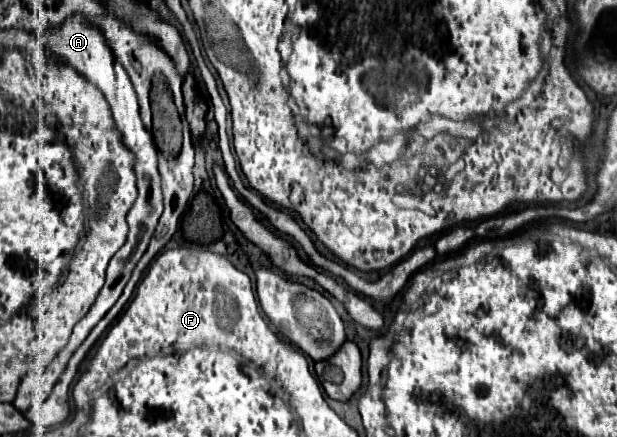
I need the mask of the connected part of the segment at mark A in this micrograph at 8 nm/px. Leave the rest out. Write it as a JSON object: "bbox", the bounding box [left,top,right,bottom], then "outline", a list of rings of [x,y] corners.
{"bbox":[44,16,162,396],"outline":[[[74,16],[70,20],[66,20],[62,24],[62,28],[50,30],[50,50],[54,56],[58,56],[58,60],[66,60],[66,64],[70,64],[70,68],[74,68],[76,72],[82,72],[82,76],[86,76],[86,80],[92,80],[92,84],[106,96],[106,102],[110,104],[110,112],[114,116],[114,126],[118,128],[118,132],[122,132],[122,142],[126,144],[126,148],[130,148],[130,152],[134,152],[134,174],[136,174],[136,184],[138,184],[138,198],[132,204],[126,222],[130,224],[130,232],[126,238],[126,244],[114,254],[114,260],[110,260],[108,272],[106,272],[106,284],[102,288],[102,292],[98,294],[94,306],[90,308],[90,312],[74,326],[74,332],[70,336],[68,346],[56,356],[56,360],[50,364],[50,368],[44,372],[46,376],[46,384],[44,384],[44,396],[48,396],[54,388],[54,384],[58,382],[58,376],[62,376],[62,372],[66,370],[66,364],[70,360],[70,356],[78,350],[78,344],[82,344],[82,340],[86,340],[86,336],[90,334],[90,328],[94,328],[94,324],[98,324],[98,320],[102,320],[102,316],[116,304],[116,300],[120,298],[132,270],[136,268],[138,260],[142,258],[142,254],[148,248],[148,242],[156,230],[158,218],[162,214],[162,192],[160,192],[160,174],[158,174],[158,150],[152,142],[152,136],[148,134],[148,130],[144,128],[142,120],[140,120],[140,112],[138,112],[138,100],[136,100],[136,92],[132,88],[130,78],[126,76],[126,70],[116,62],[114,54],[110,52],[102,32],[98,28],[94,28],[84,16]]]}

